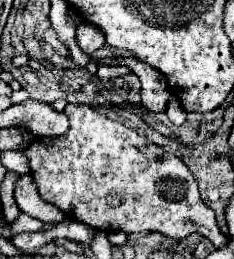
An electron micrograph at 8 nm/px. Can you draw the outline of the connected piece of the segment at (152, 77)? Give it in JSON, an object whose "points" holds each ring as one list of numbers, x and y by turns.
{"points":[[106,58,102,62,104,64,128,66,140,78,140,82,142,82,142,106,148,112,154,112,154,114,166,112,166,102,168,102,168,98,172,94,170,94,166,78,156,68,152,68,152,66,144,64,144,62,138,62,134,58,114,58,114,60]]}

